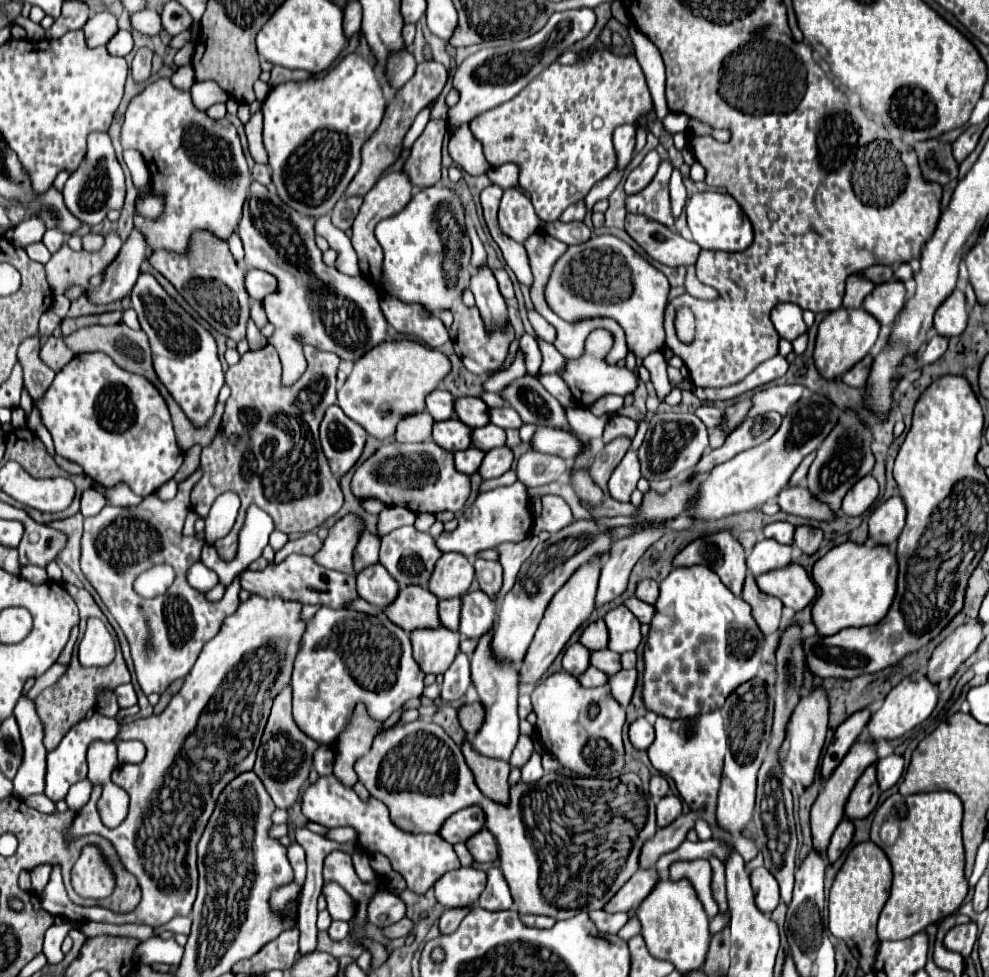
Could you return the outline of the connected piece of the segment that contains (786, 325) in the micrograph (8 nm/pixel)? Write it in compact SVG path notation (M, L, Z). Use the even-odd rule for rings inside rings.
M782 302L772 310L772 322L784 340L794 340L806 332L802 310L790 302Z

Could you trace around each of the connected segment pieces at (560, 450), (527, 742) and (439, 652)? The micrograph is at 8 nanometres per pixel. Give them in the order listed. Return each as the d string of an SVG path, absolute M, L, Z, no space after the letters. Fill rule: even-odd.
M536 428L530 448L542 454L554 454L570 462L574 454L578 454L578 438L574 434L566 434L566 430L546 430L546 428Z
M520 734L518 744L516 744L516 748L514 748L514 752L512 752L512 758L510 758L510 766L518 766L518 768L524 766L526 758L530 758L532 752L534 752L534 744L532 744L530 736Z
M442 626L414 630L410 640L414 660L424 674L444 674L460 650L460 634Z

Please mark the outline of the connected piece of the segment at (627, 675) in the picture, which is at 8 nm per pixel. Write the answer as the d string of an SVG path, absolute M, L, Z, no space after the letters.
M620 670L620 672L616 672L614 676L608 676L610 694L612 694L612 698L614 698L622 708L626 708L626 706L630 704L634 686L636 686L636 670Z

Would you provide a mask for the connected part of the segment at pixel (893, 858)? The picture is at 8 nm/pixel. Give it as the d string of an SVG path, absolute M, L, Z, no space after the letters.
M920 792L912 796L892 794L874 814L870 840L880 846L894 872L892 890L886 906L880 912L878 920L878 938L880 940L904 940L924 930L928 924L940 922L942 918L954 914L968 892L968 880L964 878L964 846L962 846L962 802L954 792Z

